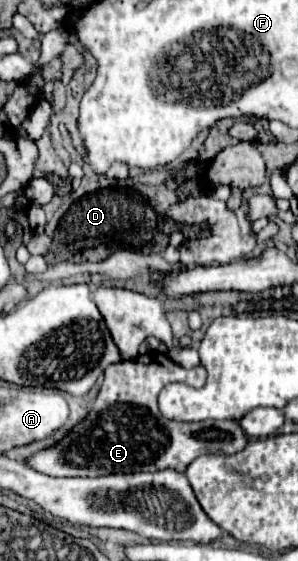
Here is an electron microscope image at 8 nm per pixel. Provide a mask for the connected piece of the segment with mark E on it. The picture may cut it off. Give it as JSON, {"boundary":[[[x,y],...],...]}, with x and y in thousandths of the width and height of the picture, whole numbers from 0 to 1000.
{"boundary":[[[500,627],[487,635],[460,635],[440,642],[413,642],[393,649],[372,649],[352,660],[352,677],[332,695],[332,706],[299,734],[299,742],[258,756],[185,799],[124,806],[97,816],[97,827],[158,848],[359,848],[359,845],[446,845],[446,841],[527,841],[527,838],[594,838],[621,841],[628,831],[674,809],[795,809],[809,806],[836,781],[789,749],[681,749],[681,752],[594,752],[560,749],[527,724],[534,699],[581,681],[614,681],[648,692],[688,688],[695,663],[681,652],[661,656],[614,656],[594,645],[581,645],[560,631],[540,627]]]}

